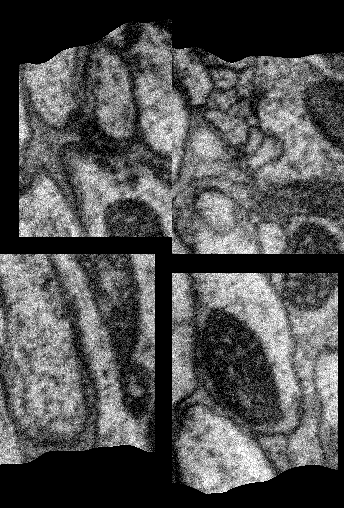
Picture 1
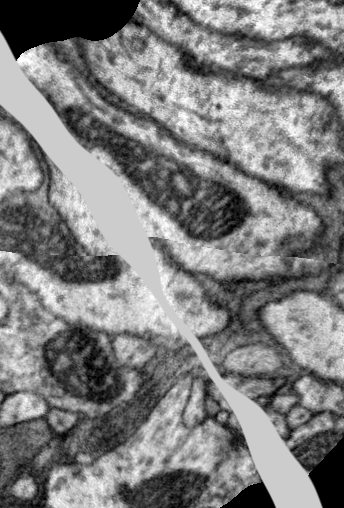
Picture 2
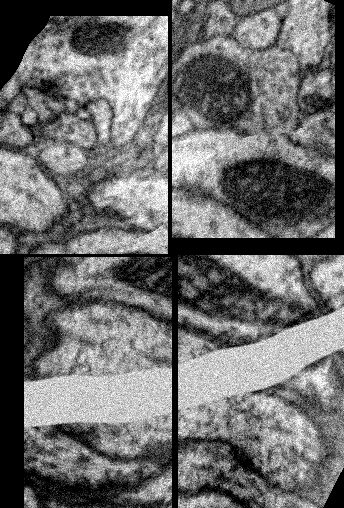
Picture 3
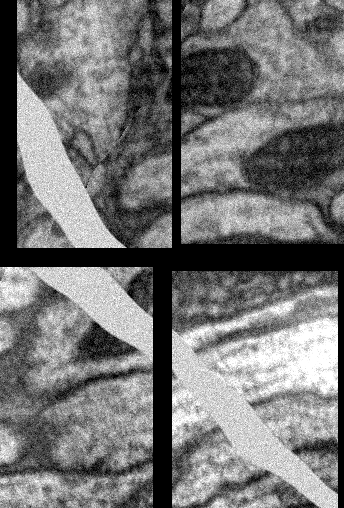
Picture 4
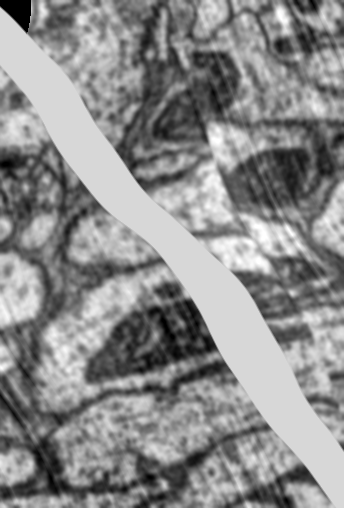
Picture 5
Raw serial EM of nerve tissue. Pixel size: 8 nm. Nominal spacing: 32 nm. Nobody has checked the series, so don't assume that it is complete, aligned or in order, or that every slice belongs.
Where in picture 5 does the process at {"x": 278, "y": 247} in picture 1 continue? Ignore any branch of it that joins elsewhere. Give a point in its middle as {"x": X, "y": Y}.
{"x": 175, "y": 164}

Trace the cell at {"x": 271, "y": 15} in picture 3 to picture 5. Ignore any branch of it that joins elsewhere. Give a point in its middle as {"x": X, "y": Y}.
{"x": 213, "y": 9}

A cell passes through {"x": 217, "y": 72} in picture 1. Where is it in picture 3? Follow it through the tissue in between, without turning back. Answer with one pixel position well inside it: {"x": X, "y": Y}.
{"x": 19, "y": 103}

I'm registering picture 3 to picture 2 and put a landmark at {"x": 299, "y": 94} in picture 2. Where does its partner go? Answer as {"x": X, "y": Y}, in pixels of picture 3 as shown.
{"x": 145, "y": 453}

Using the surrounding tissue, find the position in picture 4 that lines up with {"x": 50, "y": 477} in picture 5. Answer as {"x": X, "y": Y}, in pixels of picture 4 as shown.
{"x": 32, "y": 458}

